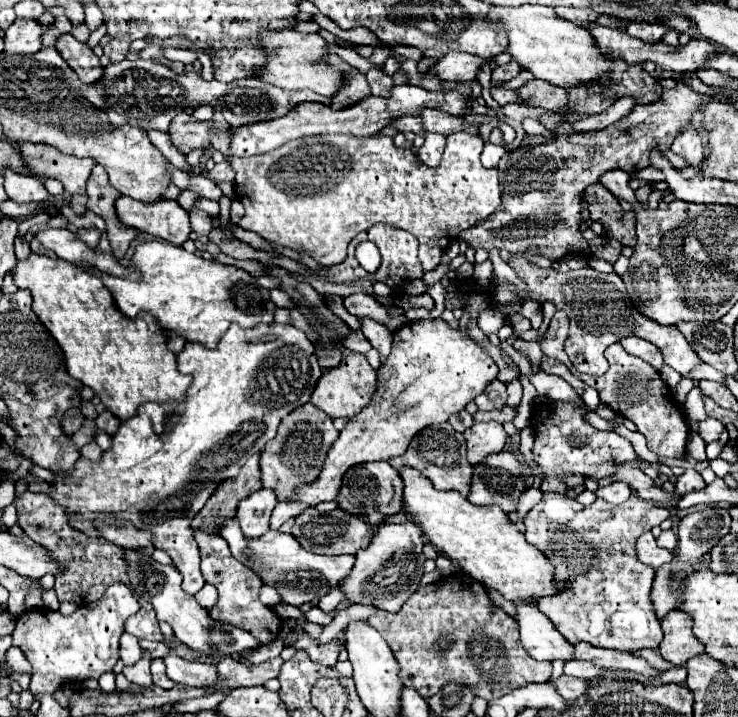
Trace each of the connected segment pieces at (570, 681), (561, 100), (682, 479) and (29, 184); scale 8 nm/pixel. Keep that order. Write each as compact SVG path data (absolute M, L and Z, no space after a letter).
M560 676L560 678L550 678L548 680L556 692L566 698L566 700L574 700L574 698L580 698L584 694L584 690L588 688L584 680L578 680L578 678L570 678L570 676Z
M532 80L520 88L520 94L528 98L526 104L540 106L546 110L568 110L568 92L564 88L552 86L544 80Z
M688 468L688 470L686 470L682 476L678 476L678 480L676 480L676 494L684 496L684 494L688 494L688 492L702 490L704 486L706 486L706 484L704 484L702 476L700 476L696 470Z
M4 170L2 176L8 198L14 202L46 202L50 196L42 186L42 182L34 176L18 174L14 170Z

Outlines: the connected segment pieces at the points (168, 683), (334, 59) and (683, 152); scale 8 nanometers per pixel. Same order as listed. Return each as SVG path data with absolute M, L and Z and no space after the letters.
M154 658L154 660L152 660L152 680L154 680L156 686L162 686L162 688L174 688L174 682L166 676L162 658Z
M332 54L328 58L330 64L334 64L336 68L340 68L342 72L346 72L346 84L338 90L338 94L332 98L332 108L334 110L344 110L348 106L354 106L358 104L360 100L368 98L370 96L370 88L368 88L368 82L366 82L366 76L360 74L356 68L352 68L350 64L346 64L344 60L340 60L336 54Z
M690 126L680 138L676 138L676 142L672 144L672 152L682 156L688 166L698 166L704 160L702 134Z

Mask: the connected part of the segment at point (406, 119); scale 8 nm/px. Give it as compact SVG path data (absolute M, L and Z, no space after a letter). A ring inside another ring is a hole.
M402 116L402 118L396 118L396 120L392 120L390 126L398 128L400 132L414 132L418 136L424 136L426 134L420 116Z

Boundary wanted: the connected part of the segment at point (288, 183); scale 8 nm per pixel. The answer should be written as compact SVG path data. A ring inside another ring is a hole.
M466 132L450 134L446 152L440 168L430 168L416 164L410 150L398 150L390 136L306 136L300 140L290 140L288 144L250 158L232 158L236 170L236 198L246 208L240 226L244 230L256 232L268 242L288 246L292 250L304 250L322 266L334 266L344 262L344 254L352 238L376 222L388 222L414 234L420 242L420 262L424 270L434 270L442 262L442 254L454 242L462 230L470 228L478 220L488 218L500 206L500 180L498 168L484 168L480 164L482 138L470 136Z

